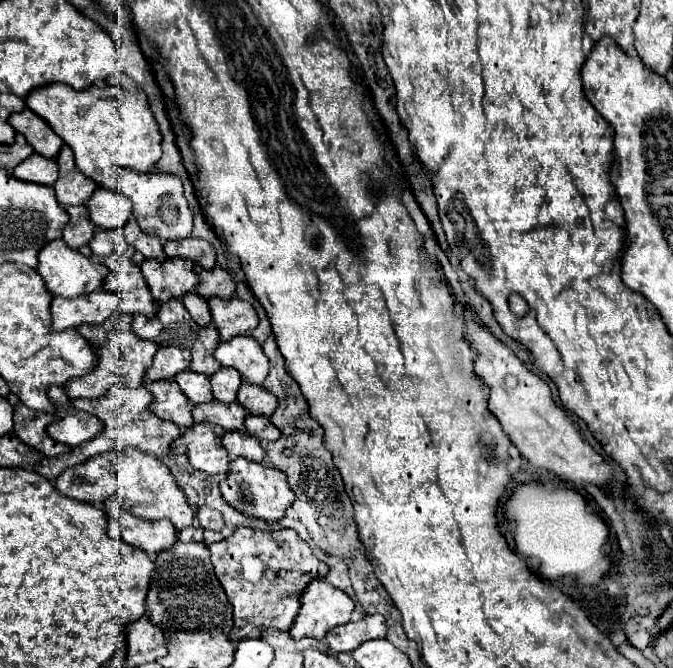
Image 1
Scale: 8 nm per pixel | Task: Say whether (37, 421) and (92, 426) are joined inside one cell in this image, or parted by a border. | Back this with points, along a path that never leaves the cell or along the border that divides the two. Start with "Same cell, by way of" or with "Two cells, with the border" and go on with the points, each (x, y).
Two cells, with the border (55, 414), (56, 420), (47, 426), (47, 434), (53, 440), (72, 447)

